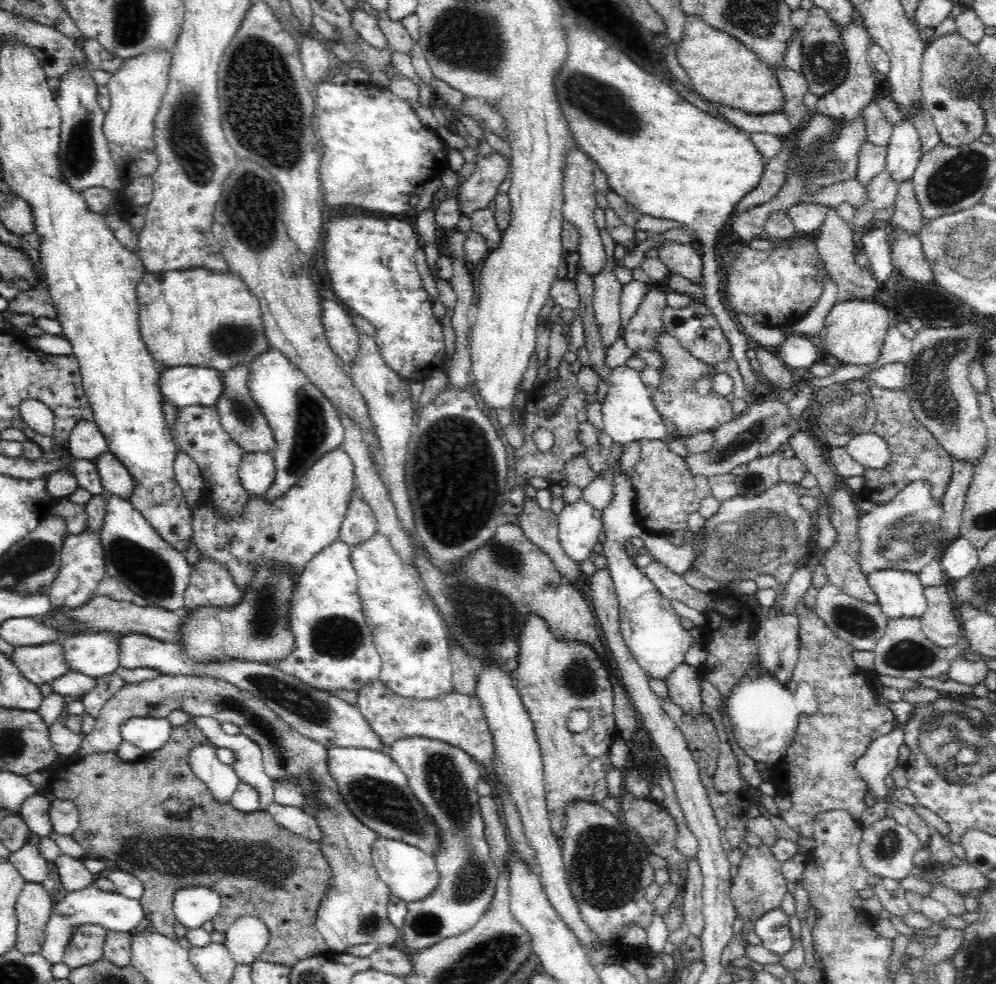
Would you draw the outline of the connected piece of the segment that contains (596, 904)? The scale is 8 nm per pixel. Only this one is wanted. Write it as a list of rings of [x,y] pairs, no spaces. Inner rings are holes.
[[[574,801],[567,805],[565,810],[564,834],[560,841],[563,847],[566,880],[569,881],[570,891],[578,903],[581,920],[593,930],[600,943],[599,947],[605,945],[612,948],[613,944],[609,944],[609,937],[616,932],[618,926],[625,927],[630,922],[644,926],[646,930],[649,926],[653,907],[648,904],[645,896],[646,889],[655,881],[654,869],[648,863],[649,850],[636,832],[628,829],[620,818],[616,818],[600,803]]]

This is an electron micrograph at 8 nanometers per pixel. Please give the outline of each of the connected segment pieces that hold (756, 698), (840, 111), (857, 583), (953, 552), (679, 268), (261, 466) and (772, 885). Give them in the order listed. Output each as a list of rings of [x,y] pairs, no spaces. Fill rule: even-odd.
[[[758,656],[758,662],[756,662],[756,664],[754,664],[754,666],[752,666],[752,667],[756,667],[758,669],[761,669],[762,670],[761,675],[758,678],[744,678],[744,677],[742,677],[737,682],[737,685],[731,690],[730,696],[727,696],[727,698],[725,698],[726,699],[726,705],[727,705],[727,707],[726,707],[727,716],[729,717],[730,724],[732,726],[732,730],[733,730],[733,733],[734,733],[734,737],[737,740],[738,745],[740,746],[740,749],[742,749],[746,753],[746,755],[749,756],[751,759],[753,759],[756,763],[764,763],[765,765],[768,765],[768,767],[774,767],[774,766],[778,765],[780,762],[782,762],[784,756],[787,754],[787,750],[791,747],[791,743],[793,742],[793,738],[797,734],[799,714],[802,714],[803,711],[804,712],[809,712],[809,713],[817,711],[819,704],[818,704],[817,698],[815,697],[815,690],[807,682],[804,682],[804,681],[800,682],[797,685],[797,689],[794,692],[792,692],[792,691],[790,691],[790,689],[788,689],[787,686],[782,685],[782,683],[780,683],[780,681],[778,681],[778,679],[776,679],[776,677],[772,677],[772,675],[770,675],[770,673],[766,672],[766,670],[763,670],[763,668],[761,668],[761,664],[759,664],[759,656]]]
[[[857,11],[852,14],[852,20],[846,24],[845,29],[841,30],[841,36],[850,64],[848,66],[848,76],[846,76],[846,80],[840,86],[818,99],[818,102],[816,102],[816,110],[820,114],[825,114],[830,118],[837,118],[838,120],[848,122],[858,112],[861,112],[870,100],[872,100],[872,96],[876,92],[875,72],[867,55],[868,47],[872,44],[873,40],[867,33],[862,18]]]
[[[838,484],[838,488],[834,490],[834,498],[832,498],[832,506],[834,506],[834,514],[832,514],[832,524],[836,528],[838,533],[838,540],[836,544],[826,550],[826,556],[824,556],[824,568],[826,568],[826,574],[828,574],[828,580],[831,584],[845,592],[847,596],[859,598],[864,602],[877,603],[878,597],[875,596],[875,592],[869,585],[867,576],[864,574],[860,567],[859,562],[859,548],[861,547],[858,541],[857,530],[860,518],[862,518],[863,512],[858,507],[857,502],[852,502],[850,494]]]
[[[958,536],[944,550],[940,559],[946,578],[966,578],[979,561],[979,550],[964,537]]]
[[[660,242],[658,257],[664,265],[676,275],[680,275],[694,283],[702,282],[701,255],[692,247],[692,243]]]
[[[246,453],[242,457],[239,479],[248,495],[264,495],[274,478],[275,464],[271,453]]]
[[[769,846],[761,849],[750,847],[744,854],[736,870],[736,877],[731,878],[731,892],[733,907],[737,911],[737,919],[758,920],[768,910],[781,908],[784,896],[787,894],[787,882],[782,877],[781,864],[774,858]]]

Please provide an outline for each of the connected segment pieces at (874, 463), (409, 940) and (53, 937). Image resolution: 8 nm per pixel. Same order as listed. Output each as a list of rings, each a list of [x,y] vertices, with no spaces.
[[[873,430],[856,435],[845,447],[848,454],[866,469],[882,468],[891,459],[891,450],[887,442]]]
[[[399,738],[387,753],[406,775],[412,793],[440,827],[442,835],[441,847],[434,856],[439,873],[438,888],[428,898],[410,902],[402,926],[398,928],[399,947],[425,949],[470,930],[493,900],[498,873],[488,854],[488,843],[483,838],[485,824],[477,794],[478,782],[485,775],[482,767],[462,749],[434,738]]]
[[[95,884],[80,892],[67,893],[52,906],[50,918],[45,926],[45,941],[42,942],[41,955],[52,964],[61,962],[74,925],[100,925],[112,932],[132,933],[144,917],[145,912],[140,901],[122,897],[119,893],[114,894],[114,890],[100,890]]]

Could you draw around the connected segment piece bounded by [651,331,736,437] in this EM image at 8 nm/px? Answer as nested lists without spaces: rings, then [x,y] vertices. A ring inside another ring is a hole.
[[[665,331],[658,336],[658,352],[664,358],[664,371],[662,382],[658,388],[654,388],[651,401],[654,402],[656,411],[664,421],[674,422],[679,437],[687,437],[698,434],[699,432],[711,432],[717,426],[727,424],[736,418],[731,404],[728,404],[725,396],[708,394],[708,396],[698,396],[692,390],[692,380],[700,378],[712,365],[702,363],[701,360],[694,358],[684,346],[678,343],[676,338],[670,336]]]

